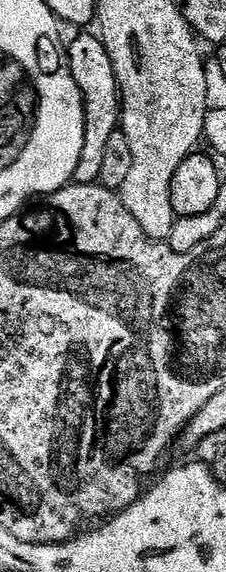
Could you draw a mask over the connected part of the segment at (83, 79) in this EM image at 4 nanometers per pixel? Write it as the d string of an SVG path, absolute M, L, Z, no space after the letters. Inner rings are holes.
M81 32L73 42L68 43L66 54L71 74L84 96L84 142L83 153L78 167L73 173L74 183L80 186L94 185L100 176L106 143L115 130L120 127L120 90L114 65L106 46L98 35Z

